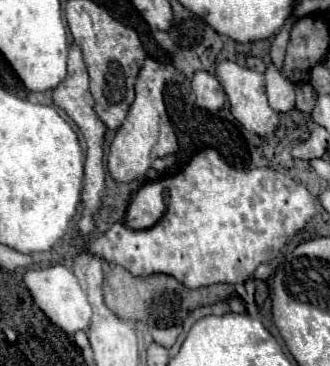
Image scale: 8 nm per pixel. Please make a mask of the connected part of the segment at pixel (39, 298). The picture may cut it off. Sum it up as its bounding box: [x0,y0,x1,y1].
[23,264,91,334]

